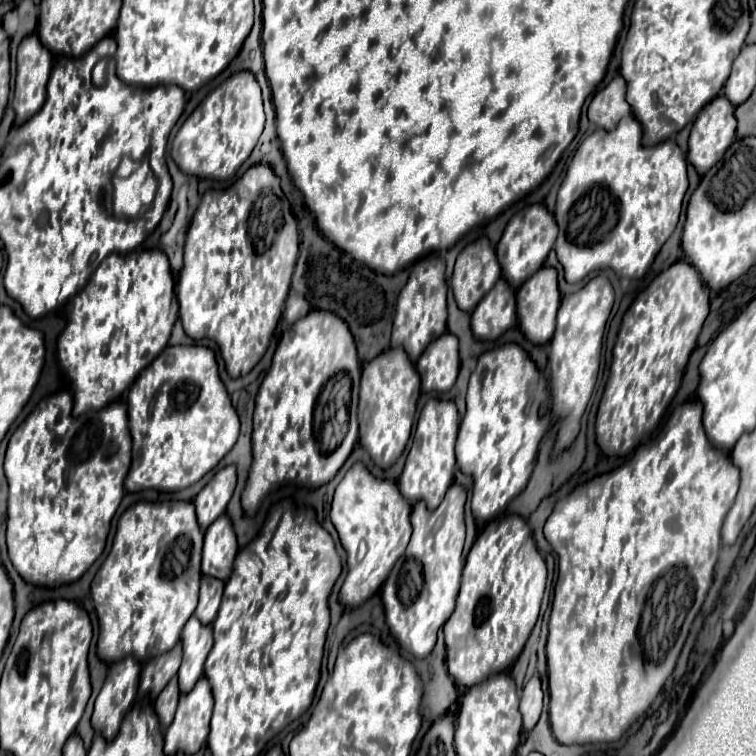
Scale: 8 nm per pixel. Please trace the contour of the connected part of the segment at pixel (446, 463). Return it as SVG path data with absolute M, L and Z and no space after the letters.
M429 400L425 404L417 422L415 440L405 462L405 470L397 482L405 500L413 504L425 500L429 510L435 510L441 504L447 488L453 484L457 430L459 430L459 414L457 406L451 400Z

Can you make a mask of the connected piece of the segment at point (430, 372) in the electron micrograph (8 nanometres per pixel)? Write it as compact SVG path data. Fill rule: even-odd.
M449 332L441 340L433 340L429 348L421 354L417 362L417 372L421 376L421 388L425 392L447 392L459 374L459 352L457 338Z

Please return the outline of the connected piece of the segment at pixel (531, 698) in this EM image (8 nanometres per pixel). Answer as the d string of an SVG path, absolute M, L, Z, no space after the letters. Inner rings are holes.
M537 674L525 684L519 710L523 714L525 732L531 732L535 728L539 716L541 716L541 710L543 710L543 692L541 692L541 682L539 682Z

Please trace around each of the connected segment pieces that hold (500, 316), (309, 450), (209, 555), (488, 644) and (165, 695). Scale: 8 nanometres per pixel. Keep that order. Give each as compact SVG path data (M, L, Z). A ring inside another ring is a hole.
M501 278L471 314L471 330L477 340L497 340L515 324L515 292Z
M313 310L313 312L309 312L309 316L305 316L305 320L297 320L297 324L293 324L291 328L287 328L287 330L283 332L283 336L281 336L281 340L279 340L279 346L277 346L277 350L275 350L275 356L273 356L273 364L271 364L271 368L269 368L265 380L261 382L259 394L257 394L257 398L255 398L255 409L253 413L253 462L251 462L251 468L249 468L249 476L247 476L245 490L243 490L243 494L241 494L241 506L243 506L243 512L245 512L247 516L253 516L253 514L259 510L263 498L265 498L271 490L279 488L279 486L281 486L283 482L287 482L287 480L297 480L297 478L299 478L301 484L305 484L305 486L309 486L309 488L319 488L319 486L327 484L327 482L339 472L339 468L345 464L345 460L349 458L353 446L355 446L358 441L359 424L357 410L355 410L355 402L357 402L358 408L359 392L357 392L357 390L360 389L361 372L362 366L357 355L355 342L353 342L353 336L351 336L351 332L349 332L349 326L347 326L339 316L333 316L333 312L317 312L317 310ZM338 372L344 372L351 378L351 394L349 394L349 396L351 396L351 398L349 398L349 416L351 416L351 420L349 420L347 436L341 440L341 444L337 444L335 448L331 448L333 430L323 428L325 420L323 420L323 416L321 416L321 414L323 414L321 406L327 406L327 402L325 402L325 404L321 404L321 402L323 402L323 386L325 386L325 382L327 382L333 374L337 374Z
M227 516L215 520L205 532L203 546L203 574L219 580L229 580L233 570L233 560L237 556L237 538Z
M511 514L484 526L467 556L455 612L451 614L443 628L447 644L447 668L459 686L471 688L489 678L491 674L501 674L515 664L539 618L545 580L547 580L545 560L539 556L529 524L521 516Z
M173 678L165 686L161 696L155 700L155 714L159 716L161 730L169 728L169 724L173 722L173 716L175 716L175 710L177 710L177 700L179 700L179 686L177 686L177 678Z

